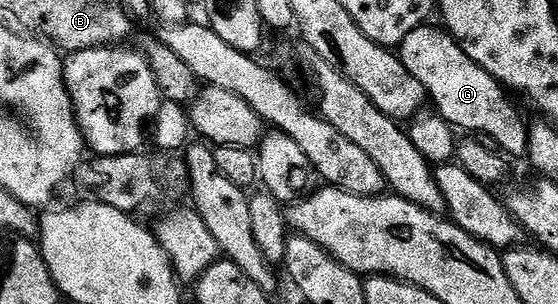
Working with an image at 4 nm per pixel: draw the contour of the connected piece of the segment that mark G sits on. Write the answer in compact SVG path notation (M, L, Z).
M434 25L421 26L404 36L402 45L396 50L404 68L408 68L408 72L412 72L420 84L424 84L432 106L434 102L433 109L445 122L459 131L471 130L474 136L492 136L501 153L511 159L521 154L523 157L530 149L530 131L521 112L510 103L511 95L491 74L484 72L484 68L480 68L480 64L476 64L476 60L472 60L464 48L460 48L449 30Z

